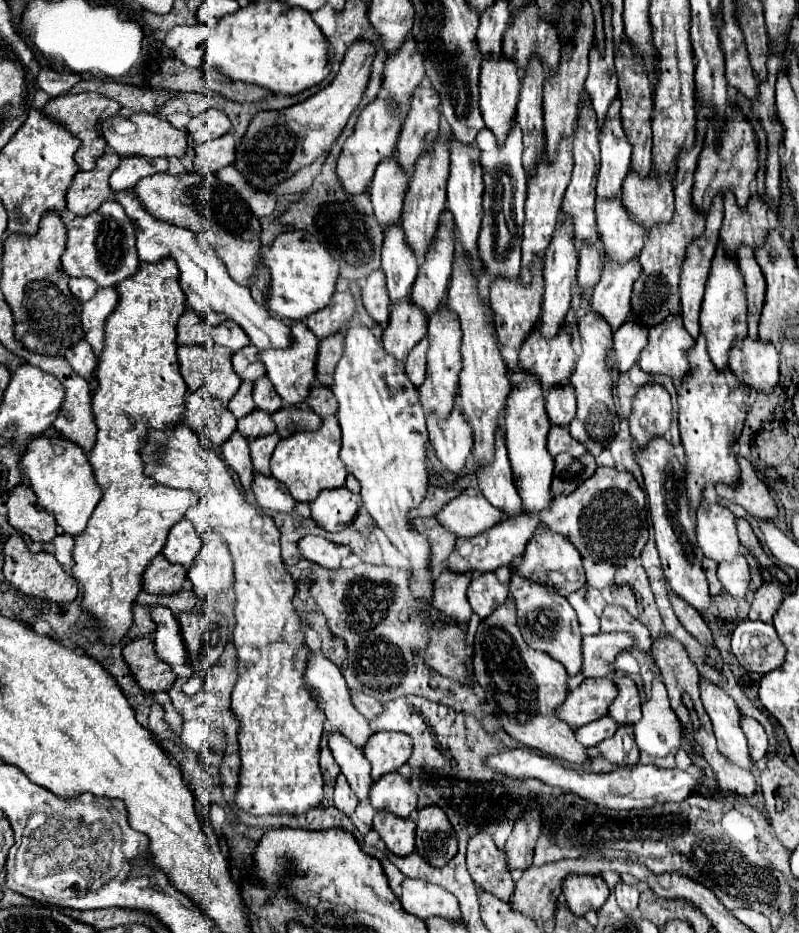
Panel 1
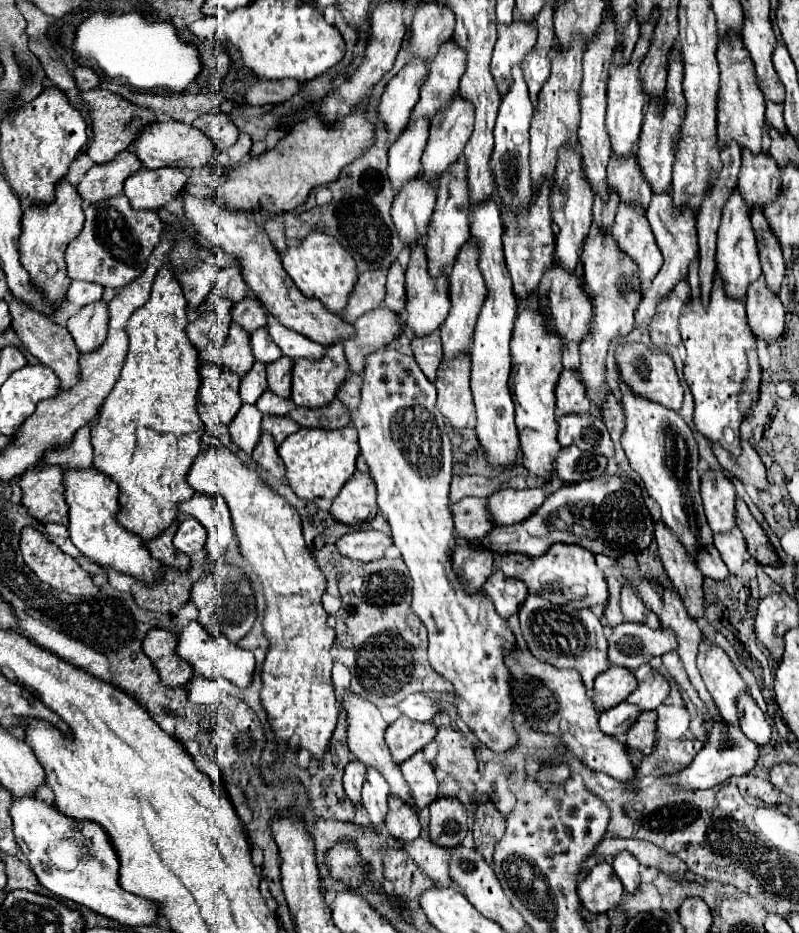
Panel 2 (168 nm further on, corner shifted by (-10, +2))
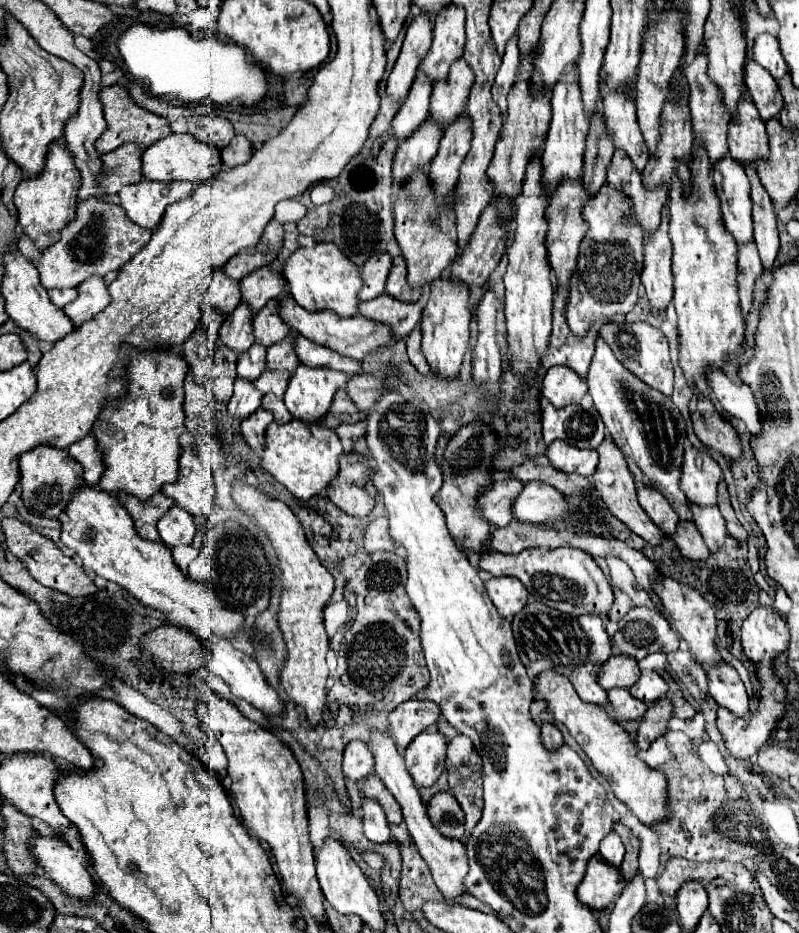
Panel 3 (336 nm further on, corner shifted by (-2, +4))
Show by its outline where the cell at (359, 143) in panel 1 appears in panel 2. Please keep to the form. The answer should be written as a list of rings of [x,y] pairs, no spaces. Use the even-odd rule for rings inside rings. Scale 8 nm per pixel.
[[[410,60],[388,84],[378,106],[378,118],[390,132],[388,144],[398,138],[408,126],[412,108],[420,98],[420,86],[428,74],[428,64],[422,60]]]

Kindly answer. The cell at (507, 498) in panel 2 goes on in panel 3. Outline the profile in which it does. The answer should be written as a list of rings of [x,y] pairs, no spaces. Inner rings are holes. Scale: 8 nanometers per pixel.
[[[528,482],[524,486],[522,494],[516,498],[512,512],[514,512],[514,518],[518,518],[518,520],[528,520],[534,524],[548,524],[548,520],[560,520],[560,516],[568,516],[568,508],[570,508],[570,504],[560,490],[556,490],[544,482]]]

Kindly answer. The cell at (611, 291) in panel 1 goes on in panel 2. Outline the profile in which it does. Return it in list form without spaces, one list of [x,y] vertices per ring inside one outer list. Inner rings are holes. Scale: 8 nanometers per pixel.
[[[620,204],[610,234],[614,236],[618,250],[626,254],[632,262],[636,262],[640,282],[652,282],[652,278],[662,266],[662,254],[654,242],[654,234],[648,226],[648,220],[632,206]]]

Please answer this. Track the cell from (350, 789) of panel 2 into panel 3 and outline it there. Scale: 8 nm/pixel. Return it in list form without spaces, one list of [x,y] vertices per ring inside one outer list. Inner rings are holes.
[[[362,740],[348,742],[344,750],[342,770],[348,780],[356,780],[356,782],[362,782],[362,778],[372,772],[372,752],[368,752],[366,742]]]

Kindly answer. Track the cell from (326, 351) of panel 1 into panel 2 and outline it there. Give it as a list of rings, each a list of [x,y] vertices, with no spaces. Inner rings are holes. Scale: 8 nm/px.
[[[380,306],[372,312],[366,312],[352,326],[356,332],[354,336],[342,340],[342,346],[346,352],[350,374],[360,374],[364,370],[366,354],[392,342],[400,332],[400,324],[398,314],[392,314],[388,308]]]

